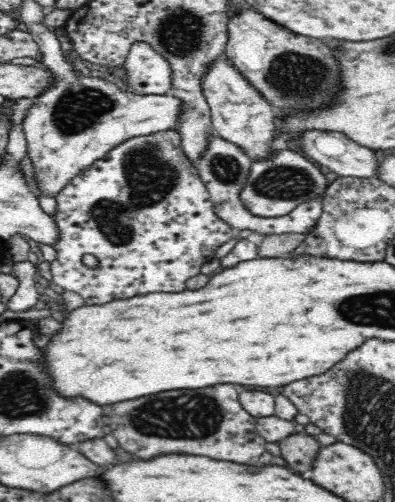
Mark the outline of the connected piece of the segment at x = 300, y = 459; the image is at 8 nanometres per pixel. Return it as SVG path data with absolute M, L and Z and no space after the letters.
M305 432L291 434L285 439L279 440L277 444L282 452L282 458L296 472L310 470L310 464L312 464L314 456L320 450L320 443L316 442L313 436Z

